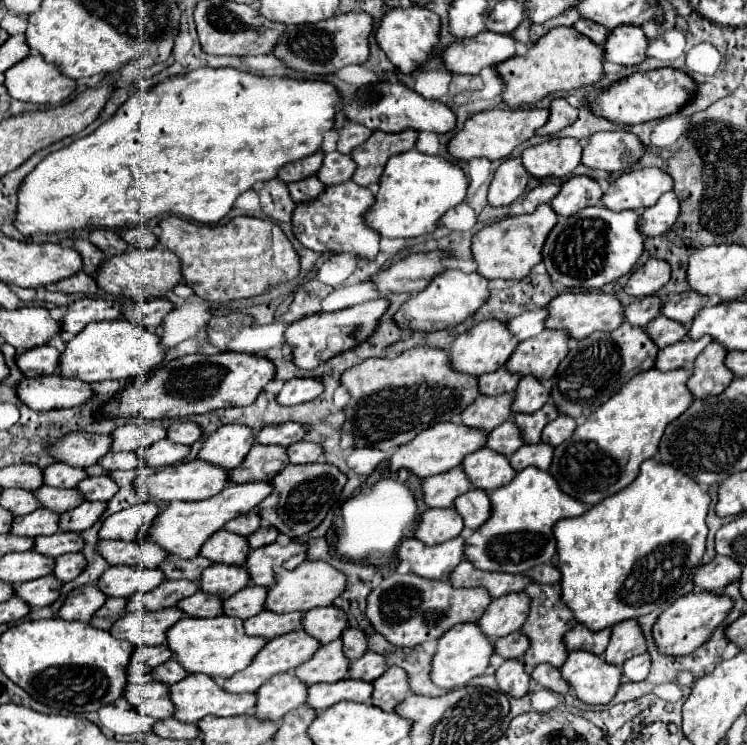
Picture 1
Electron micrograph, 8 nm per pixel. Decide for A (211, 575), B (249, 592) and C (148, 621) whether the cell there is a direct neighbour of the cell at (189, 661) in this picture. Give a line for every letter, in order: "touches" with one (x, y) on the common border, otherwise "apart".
A: apart
B: touches (234, 616)
C: touches (171, 627)

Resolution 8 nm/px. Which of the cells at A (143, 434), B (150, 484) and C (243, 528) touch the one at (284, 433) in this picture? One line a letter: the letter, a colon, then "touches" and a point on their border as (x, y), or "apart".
A: apart
B: apart
C: apart

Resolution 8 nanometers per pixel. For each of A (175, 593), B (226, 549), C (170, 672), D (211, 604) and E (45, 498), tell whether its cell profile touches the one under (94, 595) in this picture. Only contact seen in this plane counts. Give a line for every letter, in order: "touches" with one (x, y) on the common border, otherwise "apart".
A: apart
B: apart
C: apart
D: apart
E: apart

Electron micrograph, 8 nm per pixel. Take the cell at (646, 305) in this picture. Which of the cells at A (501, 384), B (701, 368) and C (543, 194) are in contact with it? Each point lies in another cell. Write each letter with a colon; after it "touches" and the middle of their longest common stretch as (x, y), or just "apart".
A: apart
B: apart
C: apart

